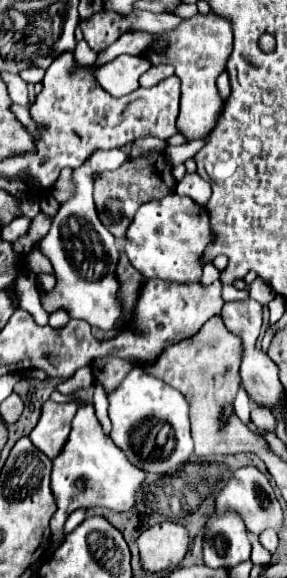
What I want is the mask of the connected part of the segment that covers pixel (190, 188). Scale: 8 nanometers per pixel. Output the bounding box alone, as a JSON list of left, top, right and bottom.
[176,174,210,206]

